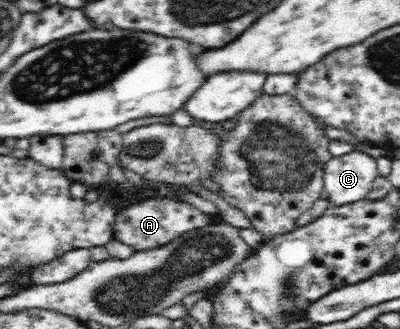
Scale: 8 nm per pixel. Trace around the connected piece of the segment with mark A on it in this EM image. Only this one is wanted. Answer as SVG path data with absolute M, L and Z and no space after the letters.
M153 197L137 204L130 204L117 213L113 225L113 239L121 241L135 251L143 252L169 244L176 240L177 236L193 232L195 229L209 227L219 221L220 218L216 215L205 214L178 198Z

